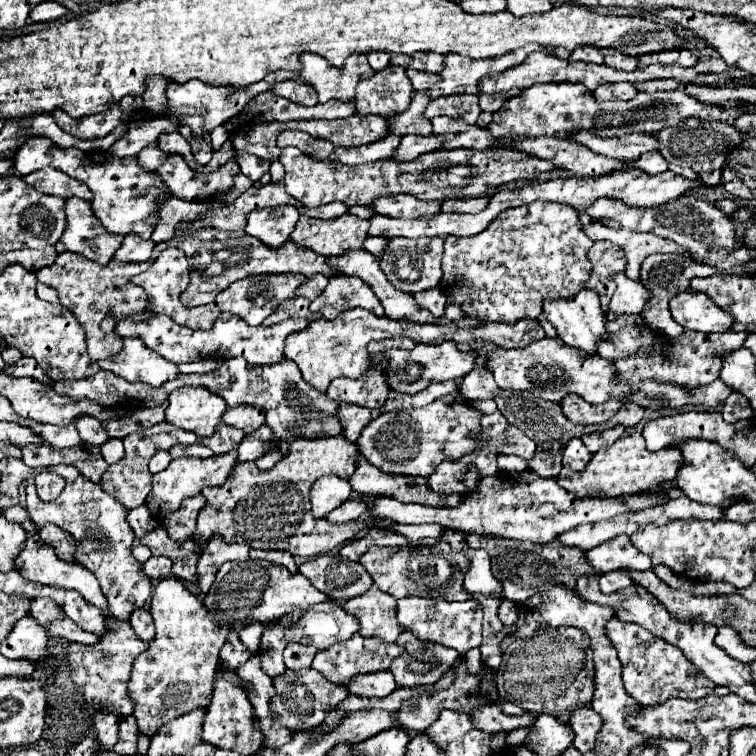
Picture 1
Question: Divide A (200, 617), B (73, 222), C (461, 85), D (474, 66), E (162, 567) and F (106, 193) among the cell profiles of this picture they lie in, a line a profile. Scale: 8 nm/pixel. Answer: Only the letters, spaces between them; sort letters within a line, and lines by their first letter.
A
B
C D
E
F

